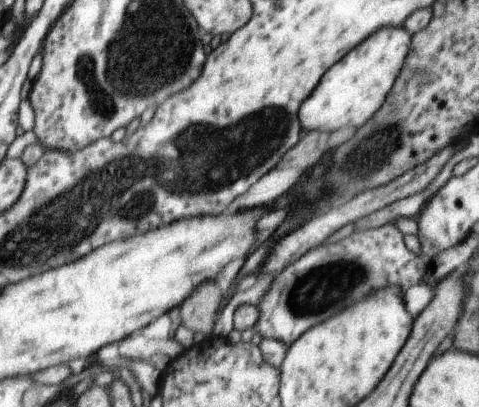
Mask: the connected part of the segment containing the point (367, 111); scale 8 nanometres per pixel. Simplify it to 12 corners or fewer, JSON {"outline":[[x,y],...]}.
{"outline":[[381,29],[321,77],[305,131],[360,127],[397,79],[412,35]]}

